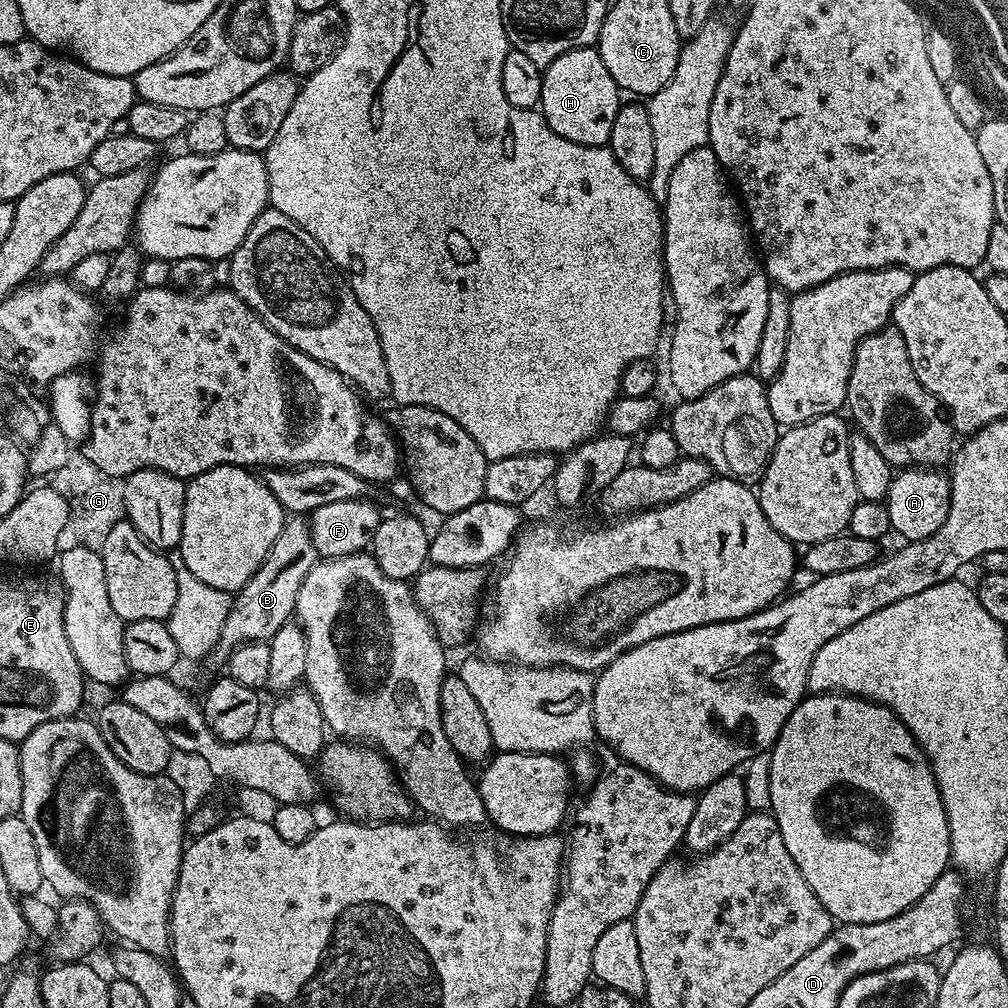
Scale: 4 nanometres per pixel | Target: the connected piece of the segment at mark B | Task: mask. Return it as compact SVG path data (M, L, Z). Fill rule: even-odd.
M304 518L285 519L278 538L274 538L274 546L266 554L266 558L258 566L258 570L240 591L232 598L232 609L226 616L226 626L222 626L220 641L216 643L214 656L220 662L227 661L228 656L239 644L269 641L282 626L293 619L298 590L302 590L302 582L306 574L318 563L318 553L312 541L312 530L309 521Z

